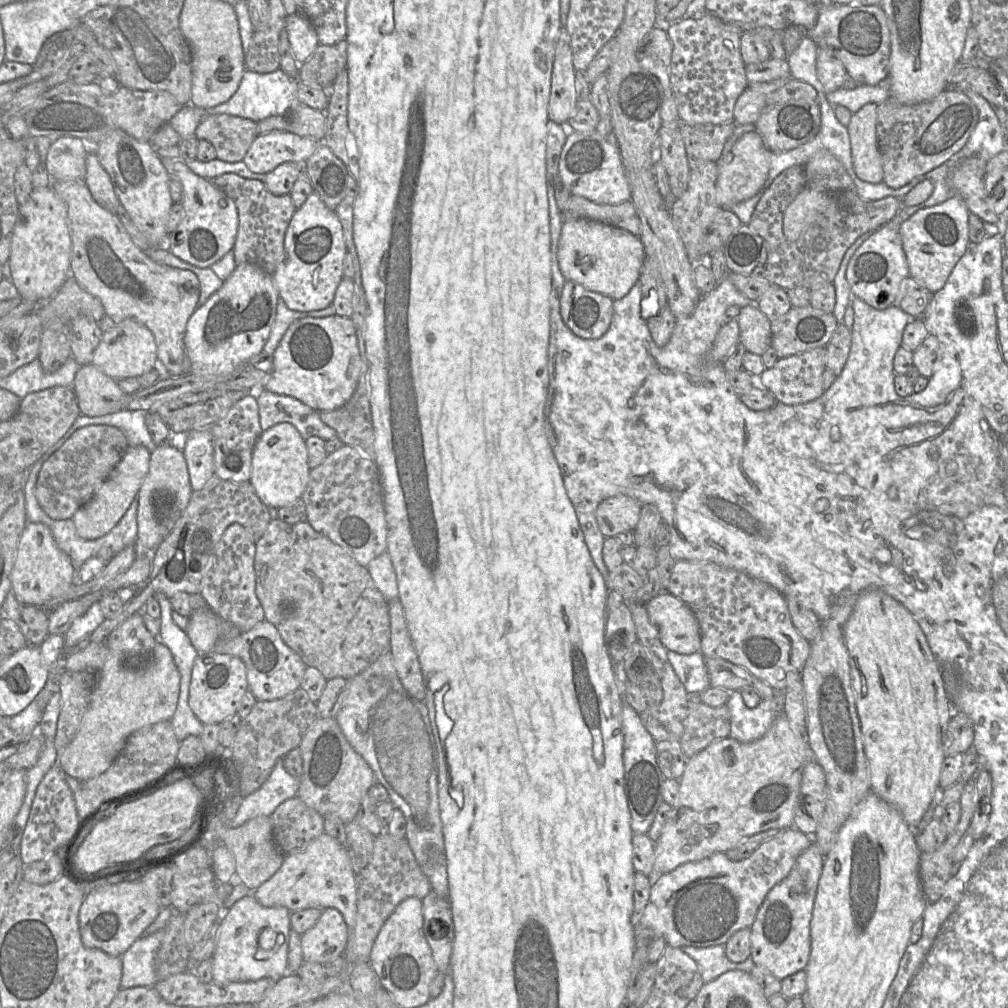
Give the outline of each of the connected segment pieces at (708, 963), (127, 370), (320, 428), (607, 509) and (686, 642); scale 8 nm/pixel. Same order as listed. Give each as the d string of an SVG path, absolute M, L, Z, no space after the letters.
M724 945L679 948L697 963L704 983L711 982L723 973L735 969L750 973L755 965L751 958L740 963L732 962L726 955Z
M126 319L102 335L91 363L115 380L141 377L158 364L158 352L154 335L138 321Z
M260 388L256 394L261 429L268 430L279 423L292 424L304 438L316 436L325 441L336 438L334 429L326 425L319 412L300 400Z
M627 495L604 499L595 514L601 533L609 538L624 532L633 532L639 521L640 507L638 501Z
M662 592L647 603L647 613L668 651L683 655L700 651L699 623L692 610L679 598Z

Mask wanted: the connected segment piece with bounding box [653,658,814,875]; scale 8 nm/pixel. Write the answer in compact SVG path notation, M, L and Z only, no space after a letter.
M705 658L705 665L708 672L708 677L710 681L710 687L712 688L723 688L730 693L734 691L740 691L744 688L750 688L755 690L762 699L765 700L779 700L781 701L781 710L779 714L777 715L775 721L771 725L768 732L761 737L760 739L750 742L750 743L741 743L735 739L731 738L725 738L723 740L719 740L716 742L711 743L709 746L707 746L704 750L696 754L695 756L688 759L685 770L683 775L681 776L679 780L679 794L678 794L678 801L675 805L671 807L671 810L669 811L669 819L667 820L665 827L658 838L657 841L654 842L654 871L653 875L662 875L664 873L670 872L677 868L678 866L689 863L689 862L695 862L695 861L701 861L703 859L706 859L707 857L711 856L712 854L718 853L718 852L727 852L729 849L737 846L740 844L744 839L766 831L770 829L789 829L793 827L794 824L794 813L795 808L798 802L799 793L800 793L800 785L802 781L802 773L803 769L806 764L809 762L812 762L814 757L813 753L808 745L808 742L805 737L796 734L790 727L788 719L785 717L785 715L782 712L782 699L779 697L779 692L775 691L771 686L769 686L764 681L760 680L753 674L751 674L748 670L744 669L741 666L732 664L726 660L723 660L721 658Z

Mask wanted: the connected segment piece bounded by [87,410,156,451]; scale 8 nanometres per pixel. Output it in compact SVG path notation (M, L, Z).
M119 410L103 416L87 416L87 418L93 419L93 423L89 425L104 424L119 428L127 437L128 446L144 446L152 451L156 449L156 445L152 441L146 425L146 412L142 410Z

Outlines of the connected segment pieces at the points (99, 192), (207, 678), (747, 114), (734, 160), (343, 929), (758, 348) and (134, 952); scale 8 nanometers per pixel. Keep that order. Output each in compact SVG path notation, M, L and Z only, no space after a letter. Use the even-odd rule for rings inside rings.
M90 152L86 159L86 172L82 180L93 198L114 215L121 212L122 205L115 192L113 182L103 168L96 153Z
M215 652L199 653L192 669L188 703L204 725L220 724L235 715L247 690L246 666L240 658Z
M788 79L748 84L738 98L734 108L736 124L755 124L766 108L766 99L770 93L783 86Z
M757 131L744 134L717 161L718 178L716 184L716 198L722 208L746 201L754 197L765 187L770 168L770 149L763 137Z
M328 907L316 924L301 934L303 961L325 963L344 955L348 943L348 929L341 912Z
M755 304L741 307L737 319L746 350L762 355L771 346L772 322Z
M164 930L145 933L121 956L121 988L153 987L157 981L156 957Z

